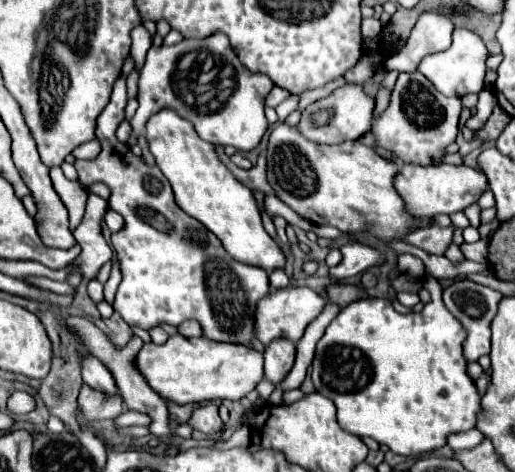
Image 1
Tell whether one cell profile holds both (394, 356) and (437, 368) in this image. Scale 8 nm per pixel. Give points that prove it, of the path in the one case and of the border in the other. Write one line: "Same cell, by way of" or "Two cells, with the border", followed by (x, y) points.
Same cell, by way of (436, 381)

